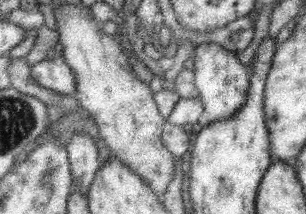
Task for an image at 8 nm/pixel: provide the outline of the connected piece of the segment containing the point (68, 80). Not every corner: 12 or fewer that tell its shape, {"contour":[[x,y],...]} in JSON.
{"contour":[[62,54],[31,66],[31,80],[66,95],[75,76]]}

